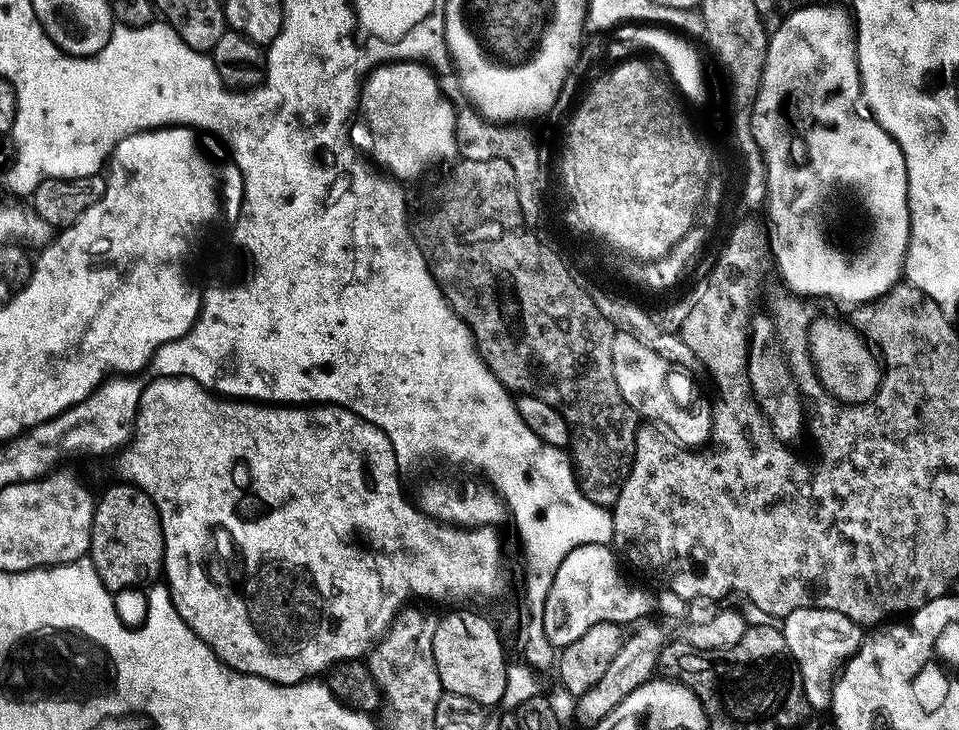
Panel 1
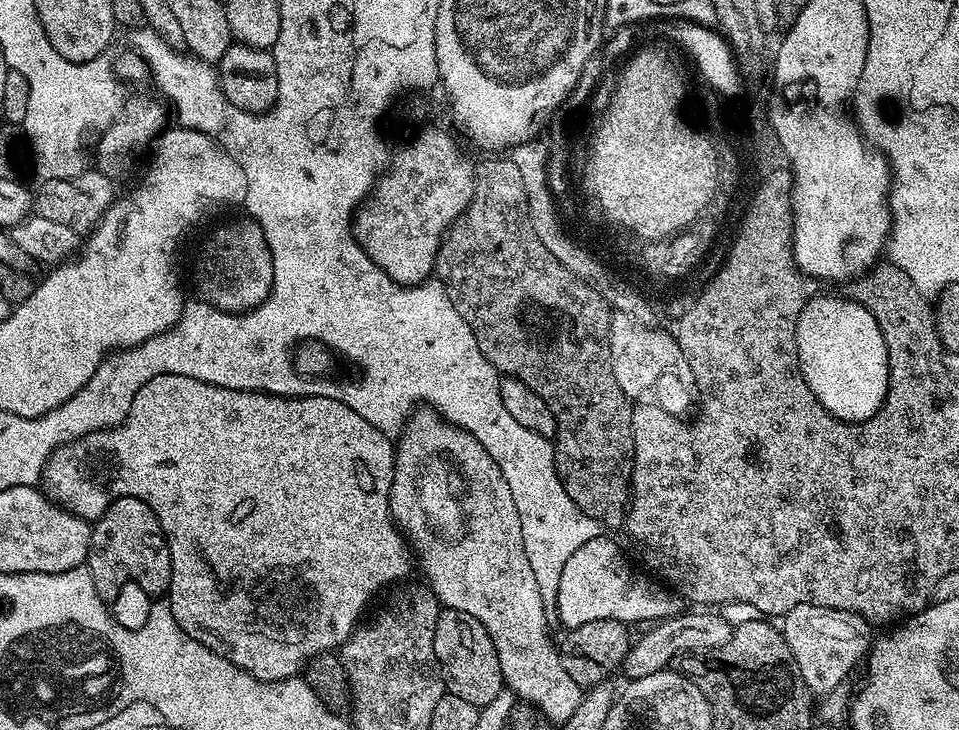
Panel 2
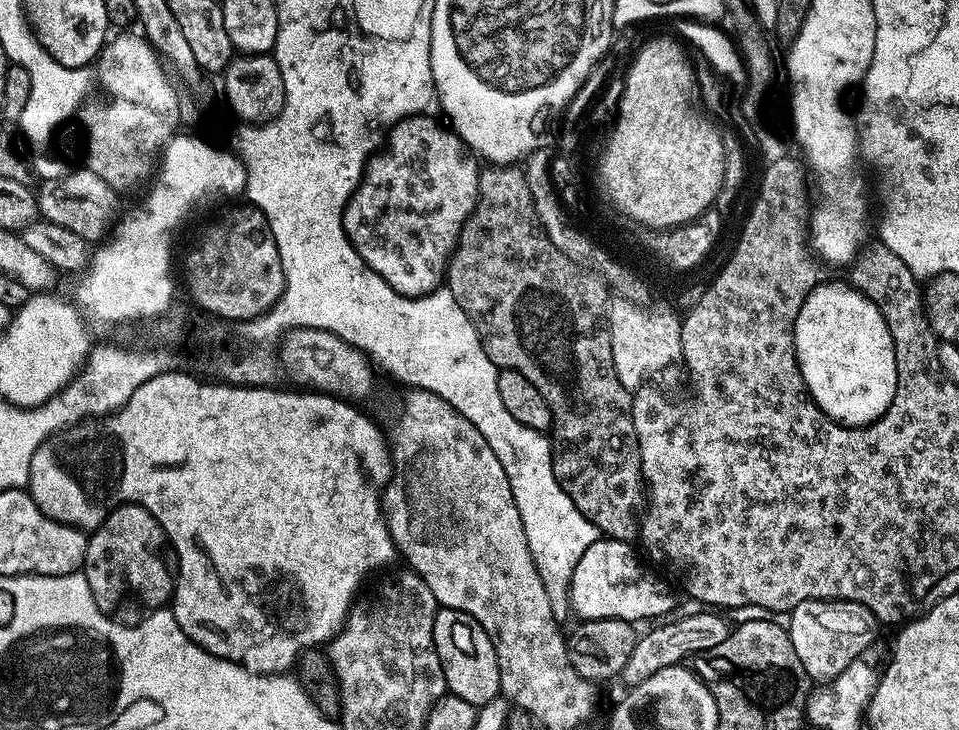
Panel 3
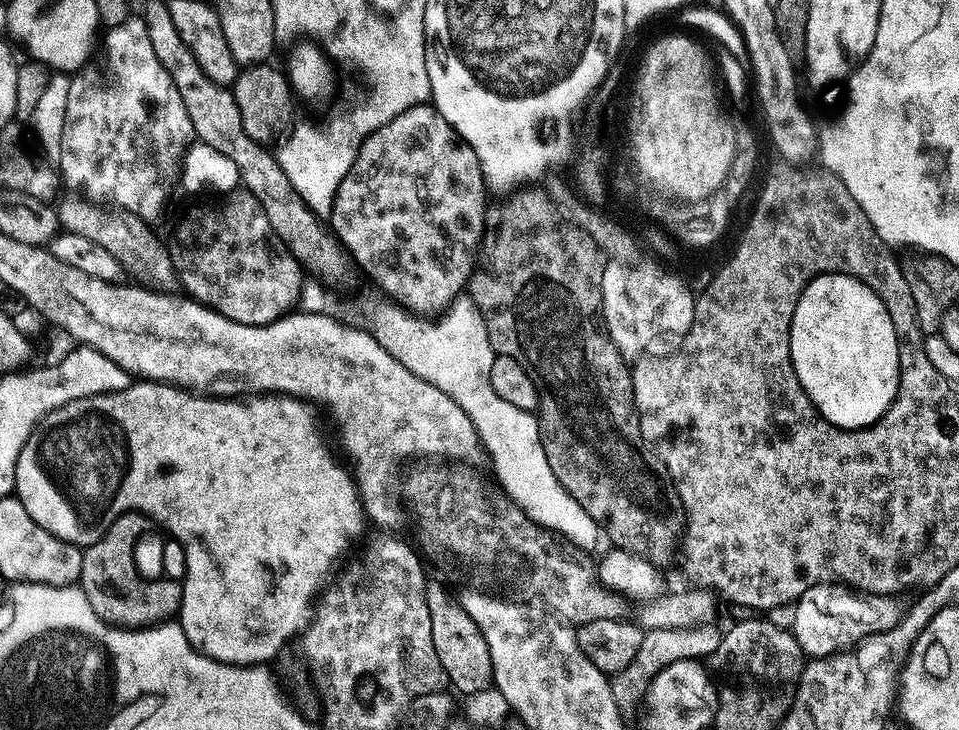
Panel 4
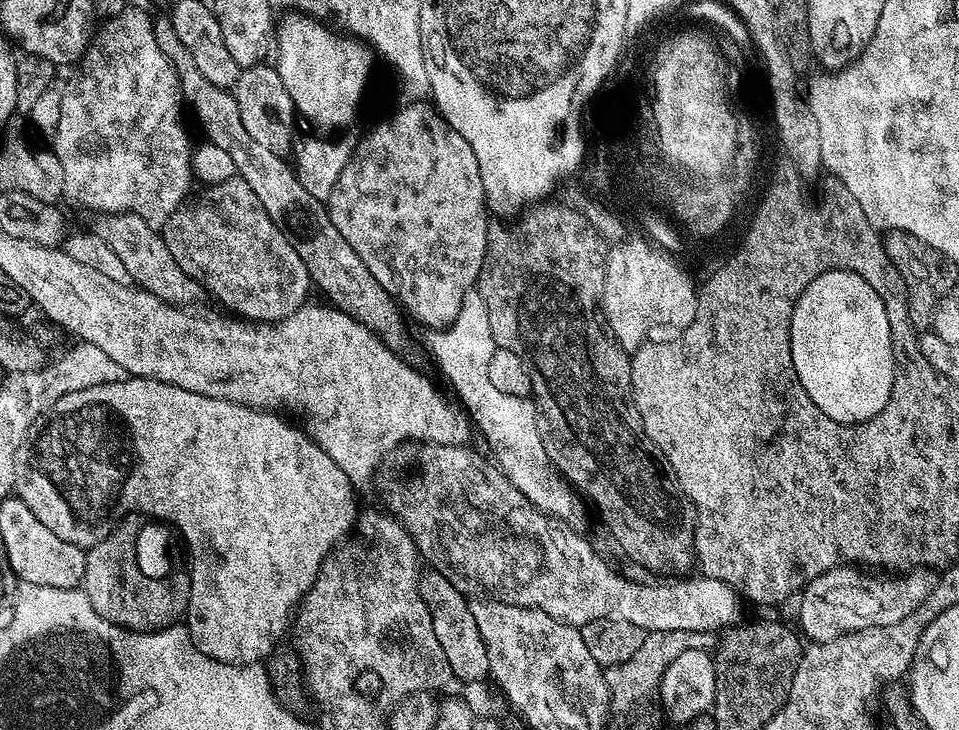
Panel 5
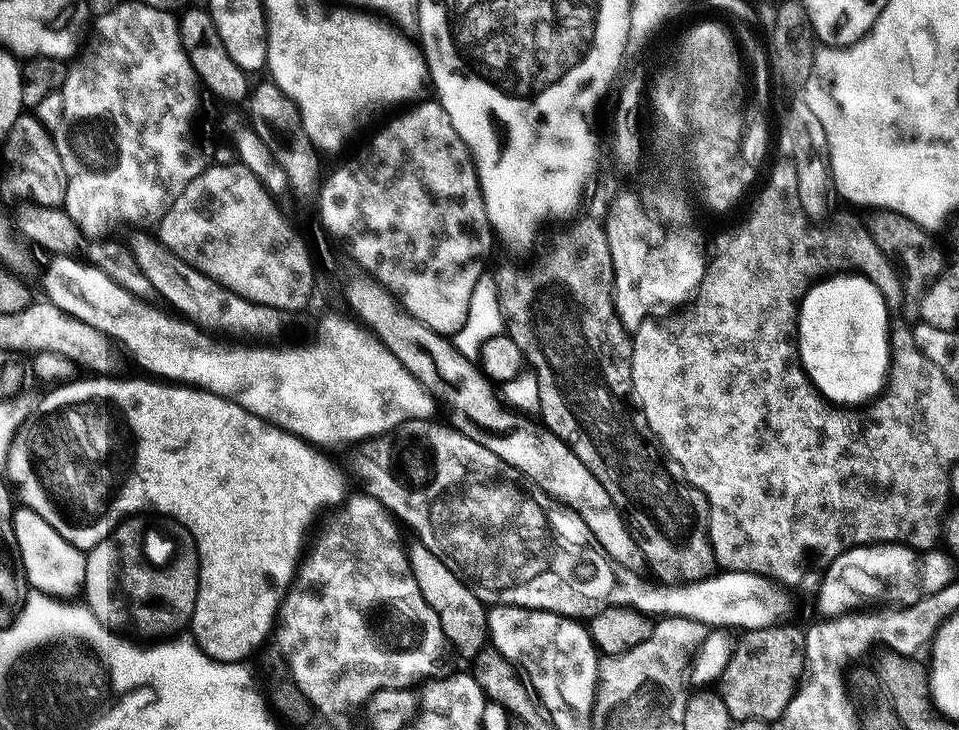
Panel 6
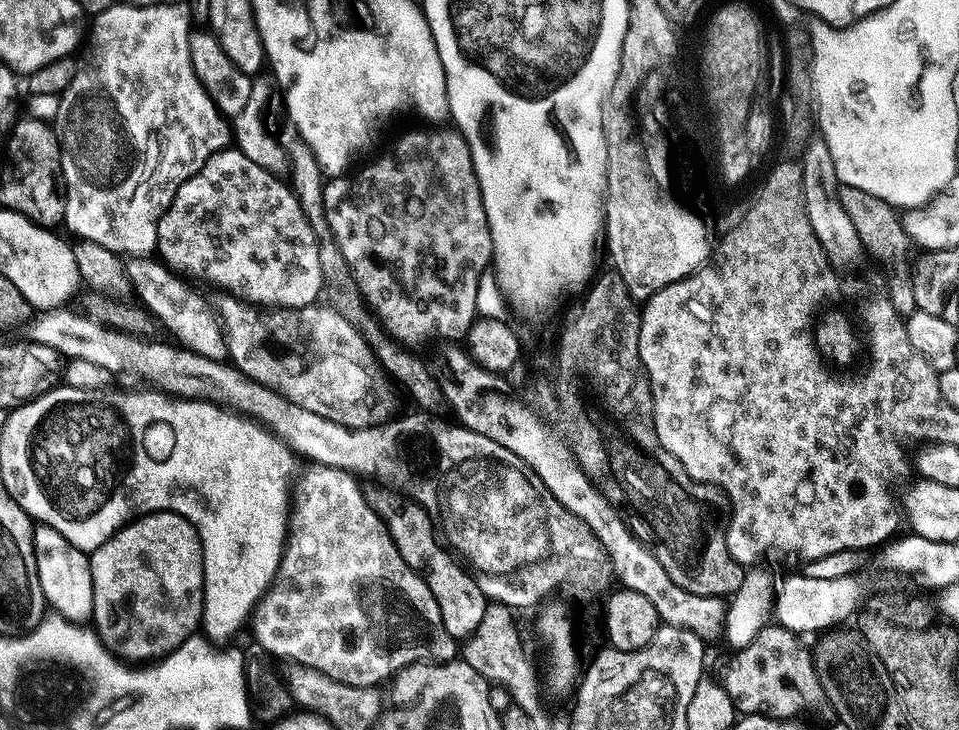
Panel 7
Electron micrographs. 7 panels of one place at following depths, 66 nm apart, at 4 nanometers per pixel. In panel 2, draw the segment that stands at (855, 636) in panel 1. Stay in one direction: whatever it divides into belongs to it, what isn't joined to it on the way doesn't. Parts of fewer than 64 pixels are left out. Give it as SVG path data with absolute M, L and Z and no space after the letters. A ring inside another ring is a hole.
M813 604L794 606L783 617L782 631L809 692L820 698L835 693L839 689L836 687L855 670L860 659L861 663L869 655L874 644L873 625L857 612Z

